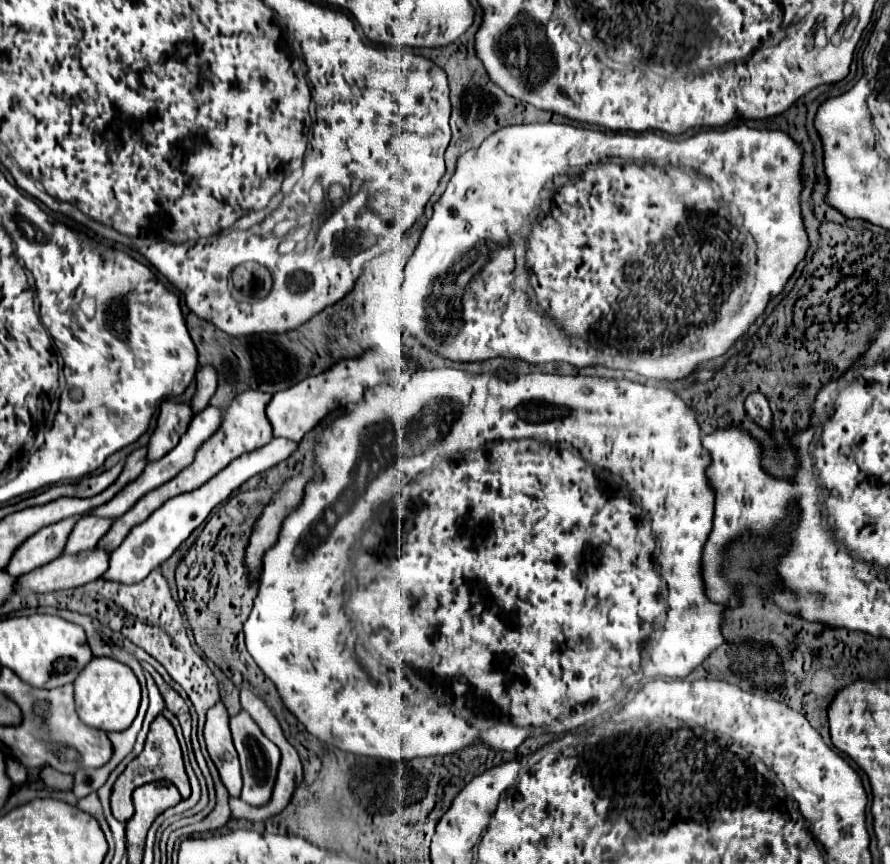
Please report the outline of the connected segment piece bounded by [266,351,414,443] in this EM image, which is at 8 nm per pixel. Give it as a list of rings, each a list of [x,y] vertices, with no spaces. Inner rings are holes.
[[[366,351],[360,359],[338,361],[328,371],[324,371],[320,375],[314,375],[314,377],[306,377],[304,381],[292,385],[290,389],[274,393],[268,407],[266,407],[266,417],[268,417],[270,425],[272,425],[274,437],[284,437],[284,439],[290,439],[294,443],[300,443],[300,439],[312,427],[316,427],[332,409],[336,409],[340,405],[360,403],[364,391],[378,385],[384,379],[382,373],[380,373],[382,369],[394,371],[394,381],[398,383],[398,387],[402,387],[410,379],[410,371],[414,369],[414,365],[410,363],[408,357],[402,357],[402,359],[394,361],[386,353]]]

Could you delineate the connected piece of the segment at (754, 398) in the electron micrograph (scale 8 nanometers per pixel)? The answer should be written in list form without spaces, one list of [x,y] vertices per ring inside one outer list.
[[[754,391],[746,397],[746,411],[748,415],[758,423],[762,425],[764,429],[770,429],[770,421],[772,421],[772,413],[770,413],[770,407],[768,407],[768,401],[762,393]]]

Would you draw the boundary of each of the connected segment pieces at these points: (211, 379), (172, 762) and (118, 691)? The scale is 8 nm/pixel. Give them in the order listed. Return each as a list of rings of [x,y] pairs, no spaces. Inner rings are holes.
[[[204,365],[204,367],[198,367],[196,371],[196,395],[192,397],[192,409],[196,409],[196,413],[200,413],[202,409],[208,407],[208,401],[210,397],[214,395],[216,391],[216,385],[218,385],[218,373],[212,365]]]
[[[158,715],[152,721],[146,743],[144,743],[144,751],[134,761],[130,761],[128,767],[124,769],[124,773],[116,779],[116,785],[112,789],[112,815],[116,819],[120,819],[122,823],[126,823],[132,817],[132,791],[144,783],[160,781],[160,779],[172,781],[178,787],[182,799],[190,797],[190,781],[184,771],[184,761],[182,761],[182,751],[180,751],[178,739],[176,739],[176,731],[164,715]]]
[[[108,657],[92,659],[76,677],[74,681],[74,699],[76,699],[76,713],[88,725],[110,731],[124,731],[132,725],[138,707],[140,707],[140,683],[132,669],[124,663],[118,663]]]

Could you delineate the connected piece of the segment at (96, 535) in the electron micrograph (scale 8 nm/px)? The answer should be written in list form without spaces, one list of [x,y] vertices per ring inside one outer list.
[[[84,515],[78,519],[64,553],[78,553],[84,549],[92,549],[98,545],[98,541],[108,533],[108,527],[112,527],[116,519],[106,519],[106,517],[96,517],[96,515]]]

